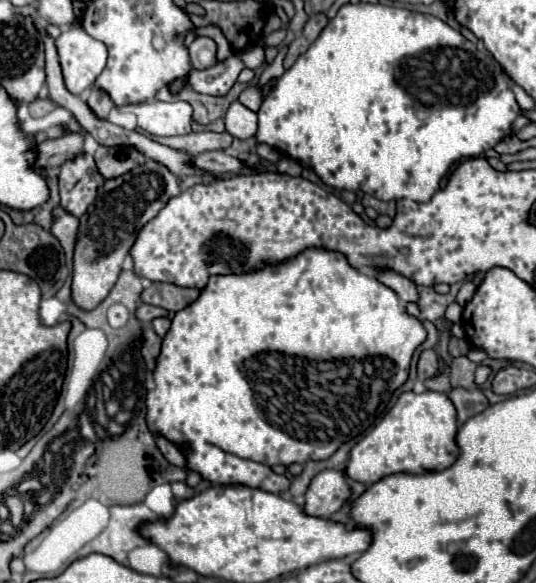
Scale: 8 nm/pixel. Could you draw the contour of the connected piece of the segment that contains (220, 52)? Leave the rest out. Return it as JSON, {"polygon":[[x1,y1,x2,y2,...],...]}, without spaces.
{"polygon":[[196,27,191,33,200,36,207,35,207,37,211,37,217,43,217,61,225,61,233,53,231,45,227,45,227,39,215,27]]}

